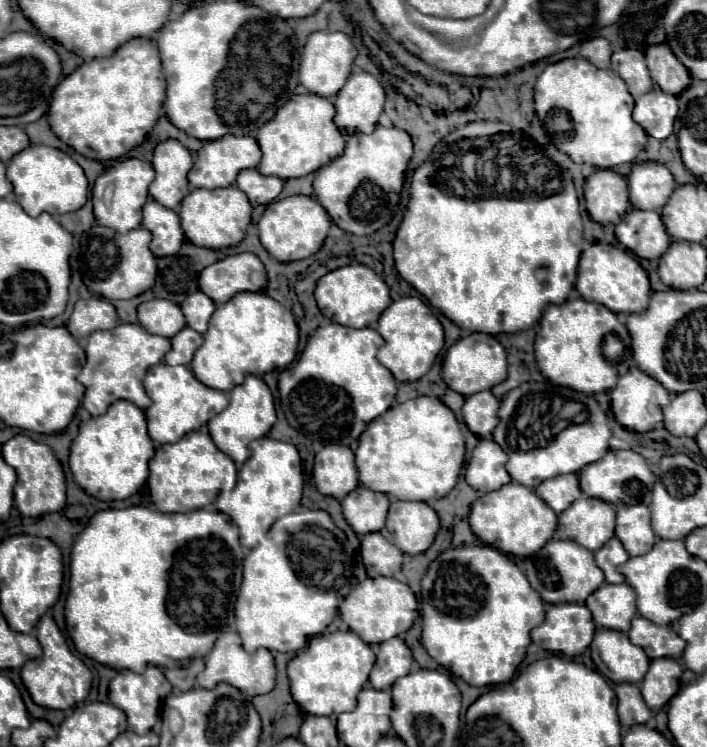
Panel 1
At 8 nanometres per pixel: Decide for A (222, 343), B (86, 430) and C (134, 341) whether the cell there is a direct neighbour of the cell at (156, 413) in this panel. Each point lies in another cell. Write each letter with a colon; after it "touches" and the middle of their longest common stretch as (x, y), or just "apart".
A: touches (205, 384)
B: touches (147, 428)
C: touches (144, 387)

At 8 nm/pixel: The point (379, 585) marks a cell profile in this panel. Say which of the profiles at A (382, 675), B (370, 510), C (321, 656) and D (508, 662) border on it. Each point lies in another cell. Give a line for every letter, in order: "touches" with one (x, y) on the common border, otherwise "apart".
A: touches (388, 639)
B: apart
C: touches (362, 639)
D: touches (418, 606)

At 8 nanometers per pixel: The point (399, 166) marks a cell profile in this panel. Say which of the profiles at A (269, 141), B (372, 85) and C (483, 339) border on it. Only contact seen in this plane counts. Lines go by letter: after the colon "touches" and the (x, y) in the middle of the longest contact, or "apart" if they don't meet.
A: touches (333, 158)
B: touches (362, 132)
C: apart

